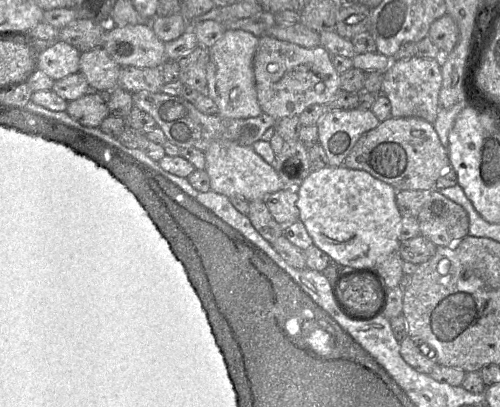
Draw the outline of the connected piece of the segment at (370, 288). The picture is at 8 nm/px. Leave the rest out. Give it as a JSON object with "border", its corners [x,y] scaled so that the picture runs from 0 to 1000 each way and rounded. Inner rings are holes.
{"border":[[[706,673],[686,683],[674,722],[698,769],[720,781],[750,776],[764,749],[762,708],[736,673]]]}

